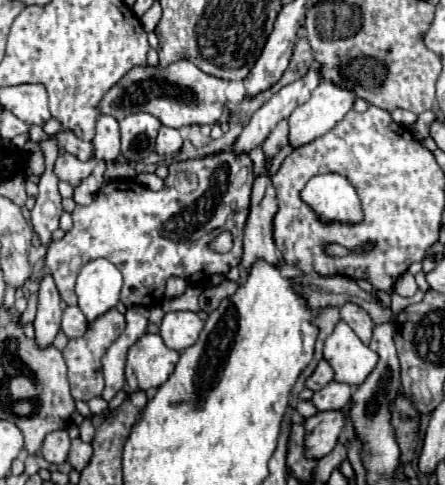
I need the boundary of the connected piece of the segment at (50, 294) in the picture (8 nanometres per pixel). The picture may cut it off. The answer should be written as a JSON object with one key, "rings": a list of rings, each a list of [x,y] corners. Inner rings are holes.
{"rings":[[[43,276],[37,292],[37,316],[35,316],[35,344],[39,348],[47,348],[53,344],[57,332],[61,330],[61,296],[57,292],[57,286],[53,282],[53,276]]]}

